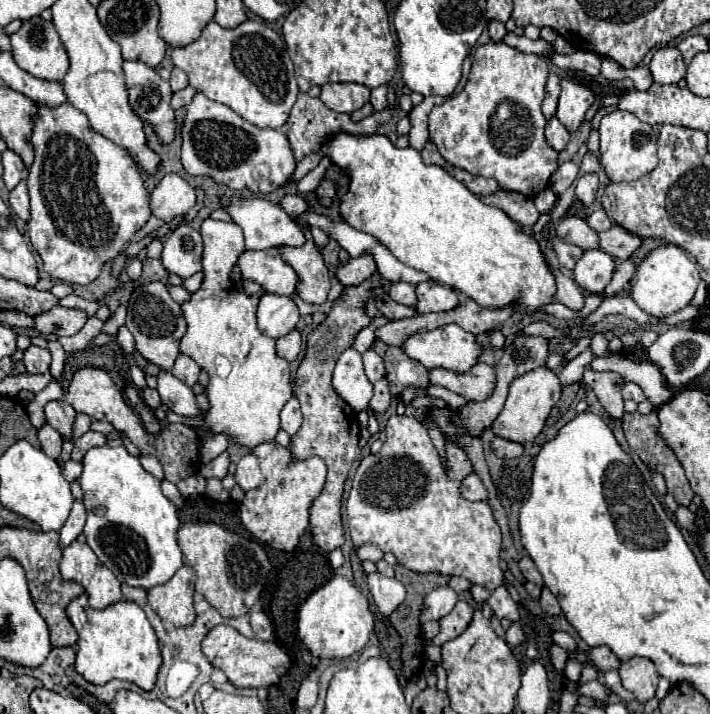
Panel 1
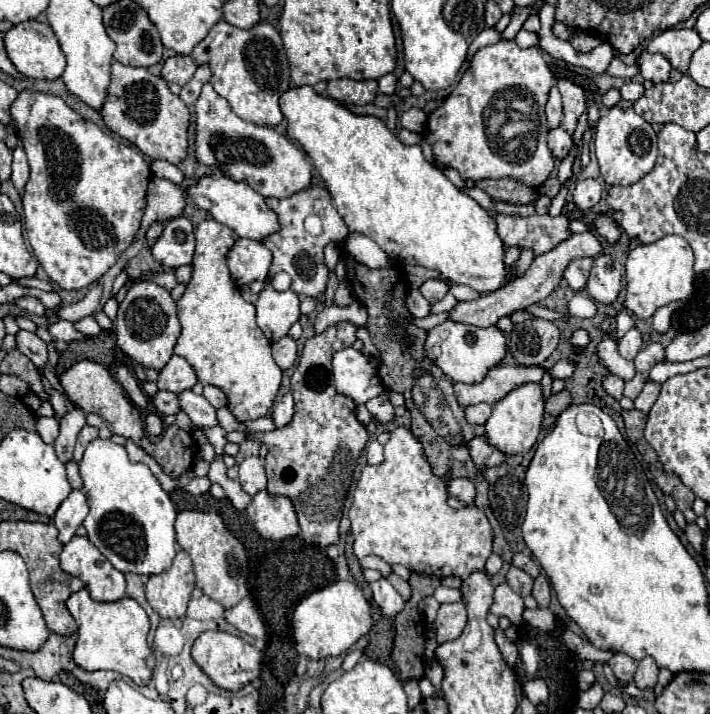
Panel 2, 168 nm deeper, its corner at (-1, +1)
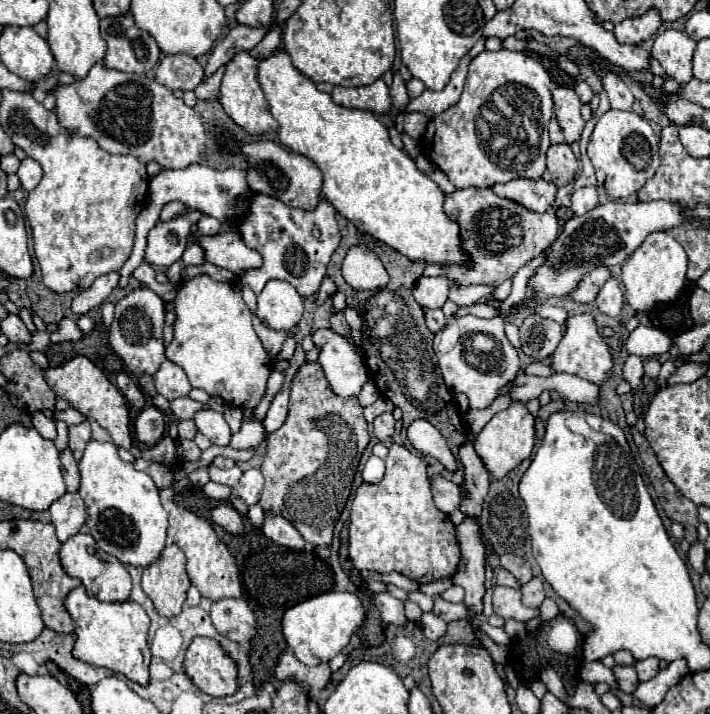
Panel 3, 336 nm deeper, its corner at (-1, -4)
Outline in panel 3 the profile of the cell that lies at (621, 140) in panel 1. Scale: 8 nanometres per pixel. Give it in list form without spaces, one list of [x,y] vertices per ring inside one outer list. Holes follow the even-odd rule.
[[[608,110],[598,120],[590,136],[588,156],[596,168],[598,184],[604,186],[612,198],[624,198],[636,194],[644,186],[644,182],[654,176],[660,164],[658,138],[652,126],[636,112],[622,112],[622,110]]]

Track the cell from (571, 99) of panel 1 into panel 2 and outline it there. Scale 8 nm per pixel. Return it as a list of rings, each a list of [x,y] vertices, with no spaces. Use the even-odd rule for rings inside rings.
[[[559,79],[558,89],[564,103],[564,117],[562,117],[562,127],[572,135],[578,123],[578,117],[586,111],[586,95],[582,87],[574,85],[568,79]]]

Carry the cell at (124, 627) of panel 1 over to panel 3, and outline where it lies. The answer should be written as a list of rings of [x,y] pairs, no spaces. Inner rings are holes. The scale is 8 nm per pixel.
[[[84,586],[74,588],[66,602],[66,610],[70,612],[72,620],[76,622],[76,644],[74,644],[74,658],[100,666],[110,668],[118,674],[124,674],[128,680],[146,686],[150,680],[148,666],[150,666],[150,648],[146,642],[150,618],[142,610],[140,604],[126,600],[126,602],[100,602],[96,598],[90,598],[84,590]]]

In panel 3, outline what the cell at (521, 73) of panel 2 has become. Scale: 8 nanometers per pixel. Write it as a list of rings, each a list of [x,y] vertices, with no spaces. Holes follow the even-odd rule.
[[[484,50],[470,62],[460,100],[432,118],[424,138],[422,154],[430,158],[456,188],[490,188],[516,178],[540,180],[546,170],[550,138],[546,126],[552,118],[550,76],[544,66],[528,54]]]

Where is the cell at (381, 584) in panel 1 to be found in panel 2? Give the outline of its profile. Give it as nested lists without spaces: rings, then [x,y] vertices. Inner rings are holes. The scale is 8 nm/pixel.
[[[378,579],[374,583],[370,583],[372,593],[374,593],[374,601],[380,607],[380,611],[388,617],[398,615],[404,609],[404,599],[400,597],[400,593],[390,585],[388,579]]]

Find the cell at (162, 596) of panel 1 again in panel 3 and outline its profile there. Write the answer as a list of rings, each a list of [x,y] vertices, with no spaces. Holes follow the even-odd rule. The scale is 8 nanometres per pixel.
[[[176,544],[166,546],[162,558],[142,574],[142,590],[164,618],[174,618],[182,612],[188,588],[190,578],[186,574],[186,556]]]

